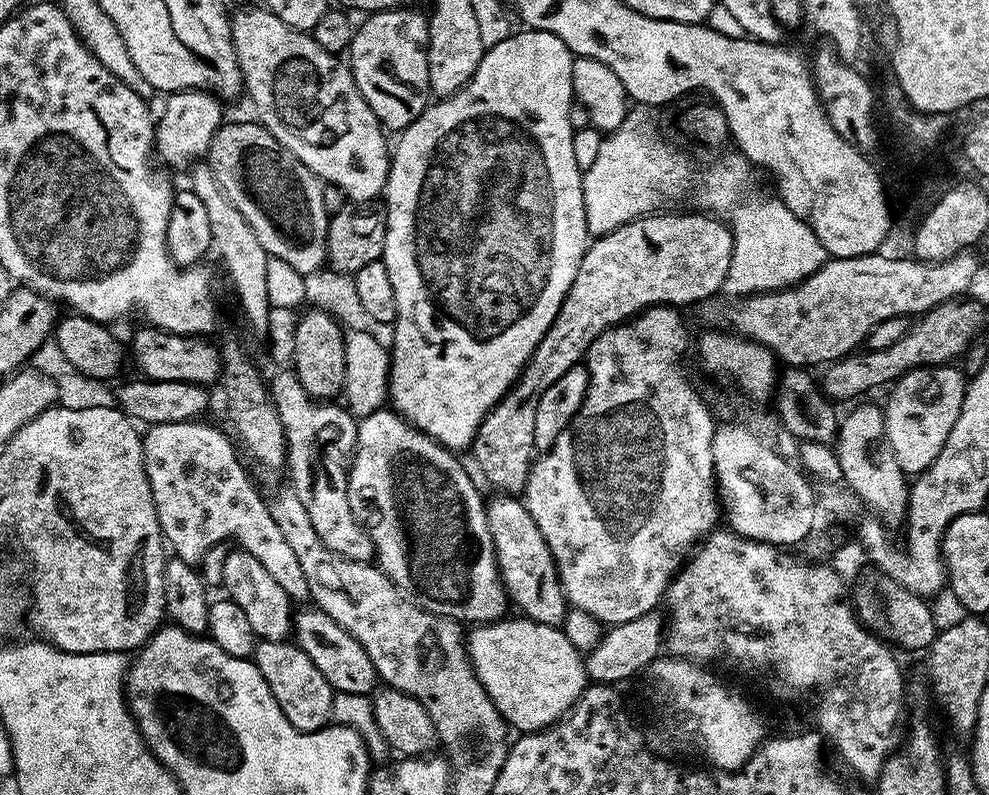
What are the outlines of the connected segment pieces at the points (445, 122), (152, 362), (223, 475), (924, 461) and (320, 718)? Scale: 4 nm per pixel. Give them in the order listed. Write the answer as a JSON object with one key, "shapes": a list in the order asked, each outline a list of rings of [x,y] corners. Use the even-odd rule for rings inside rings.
{"shapes":[[[[513,31],[504,41],[487,49],[478,70],[474,70],[470,82],[466,82],[464,88],[457,90],[453,96],[429,103],[424,113],[399,133],[400,141],[397,144],[395,141],[390,156],[388,184],[382,197],[388,213],[382,259],[386,270],[390,270],[390,283],[394,286],[396,303],[396,319],[391,329],[388,400],[391,407],[408,423],[449,450],[471,449],[478,426],[489,410],[511,390],[512,383],[520,377],[520,369],[532,357],[546,330],[550,330],[590,243],[584,209],[584,182],[578,162],[574,162],[574,142],[571,135],[566,134],[564,92],[566,96],[566,86],[572,82],[574,57],[562,38],[549,32],[523,31]]],[[[140,326],[132,336],[130,360],[140,367],[139,375],[162,382],[194,382],[212,386],[220,378],[220,350],[204,336],[186,336],[183,332],[166,332],[162,328]]],[[[194,419],[186,422],[154,424],[142,436],[146,478],[150,482],[158,522],[160,529],[164,531],[167,547],[175,555],[181,556],[187,564],[196,566],[206,554],[206,550],[210,550],[210,546],[231,541],[230,538],[233,536],[243,551],[254,554],[254,558],[258,558],[258,562],[266,566],[266,571],[274,577],[274,582],[278,582],[278,586],[286,590],[286,594],[293,602],[307,601],[310,597],[310,586],[306,582],[302,565],[294,555],[293,548],[286,543],[278,522],[274,522],[265,497],[260,497],[260,492],[252,485],[247,470],[240,465],[240,460],[236,457],[237,445],[230,439],[227,431],[224,433],[222,429],[215,428],[212,424],[200,423],[204,422]]],[[[952,364],[914,368],[891,385],[882,408],[884,435],[906,476],[920,475],[937,460],[961,413],[965,387],[962,370]]],[[[260,640],[250,659],[258,666],[262,678],[266,678],[266,686],[270,686],[270,694],[274,694],[274,702],[278,702],[282,714],[290,718],[290,726],[299,732],[316,732],[328,727],[334,689],[322,678],[322,670],[310,662],[299,644],[288,640]]]]}

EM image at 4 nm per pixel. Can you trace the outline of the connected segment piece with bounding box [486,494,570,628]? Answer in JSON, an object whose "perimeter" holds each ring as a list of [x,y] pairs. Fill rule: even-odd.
{"perimeter":[[[496,494],[493,497],[486,504],[488,529],[494,546],[496,565],[504,589],[508,591],[509,601],[515,607],[517,604],[527,619],[555,628],[561,627],[570,605],[560,585],[560,575],[550,554],[550,546],[546,546],[546,538],[542,538],[542,530],[538,530],[523,499],[512,494]]]}

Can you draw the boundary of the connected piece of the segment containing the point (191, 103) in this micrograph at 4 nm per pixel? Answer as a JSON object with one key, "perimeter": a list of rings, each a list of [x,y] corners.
{"perimeter":[[[198,88],[171,93],[165,100],[168,101],[165,102],[160,116],[158,112],[158,119],[154,124],[154,152],[161,165],[169,164],[164,165],[169,169],[187,169],[207,153],[214,134],[225,119],[224,112],[220,109],[221,101],[213,93]]]}

